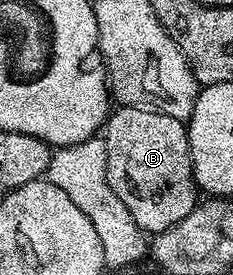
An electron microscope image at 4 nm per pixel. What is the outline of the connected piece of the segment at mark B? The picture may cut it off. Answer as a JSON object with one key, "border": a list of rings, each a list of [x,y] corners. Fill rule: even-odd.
{"border":[[[119,106],[108,115],[105,139],[109,186],[113,186],[117,198],[125,202],[129,214],[133,214],[133,222],[137,222],[144,233],[169,230],[194,210],[197,185],[191,171],[191,147],[184,121],[152,112],[150,108]]]}

